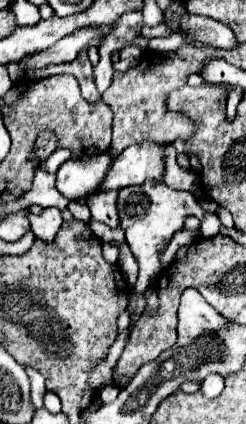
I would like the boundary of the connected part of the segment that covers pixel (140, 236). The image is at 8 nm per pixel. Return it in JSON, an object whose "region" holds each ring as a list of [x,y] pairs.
{"region":[[[147,181],[143,185],[123,187],[117,197],[117,211],[119,211],[119,227],[125,231],[125,243],[135,255],[139,267],[138,278],[134,288],[129,292],[127,306],[127,310],[133,310],[137,305],[137,295],[144,294],[151,281],[161,273],[161,253],[169,245],[173,233],[183,227],[183,219],[187,215],[193,215],[202,223],[205,222],[205,215],[211,213],[202,209],[193,193],[171,189],[163,181]]]}

